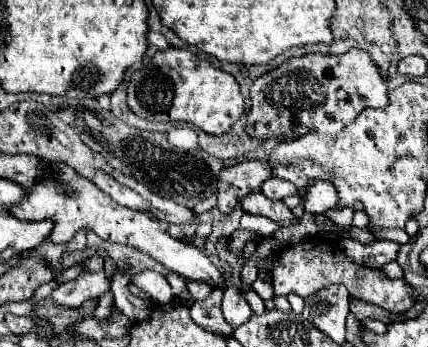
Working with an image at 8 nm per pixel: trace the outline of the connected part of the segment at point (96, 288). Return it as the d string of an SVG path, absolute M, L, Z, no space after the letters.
M104 271L100 273L82 273L78 279L74 281L66 281L62 285L58 285L50 299L56 305L64 305L64 307L78 307L82 305L86 299L92 297L102 297L106 291L110 289L110 281L106 277Z

